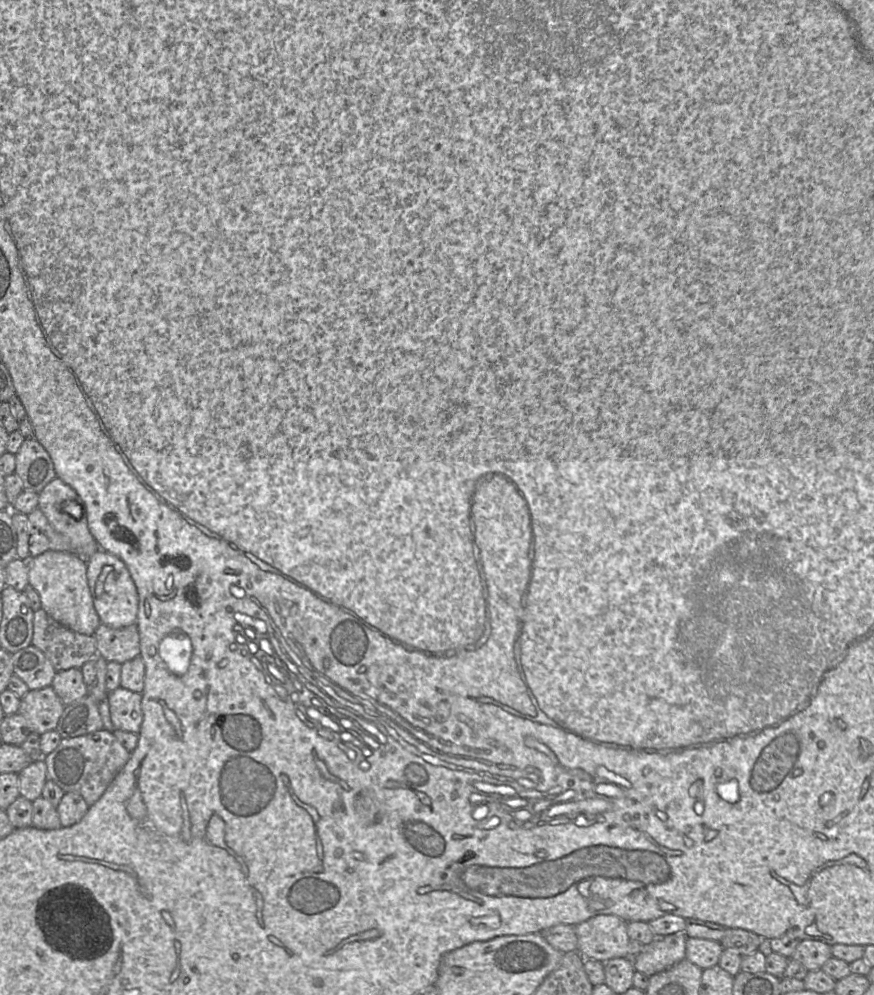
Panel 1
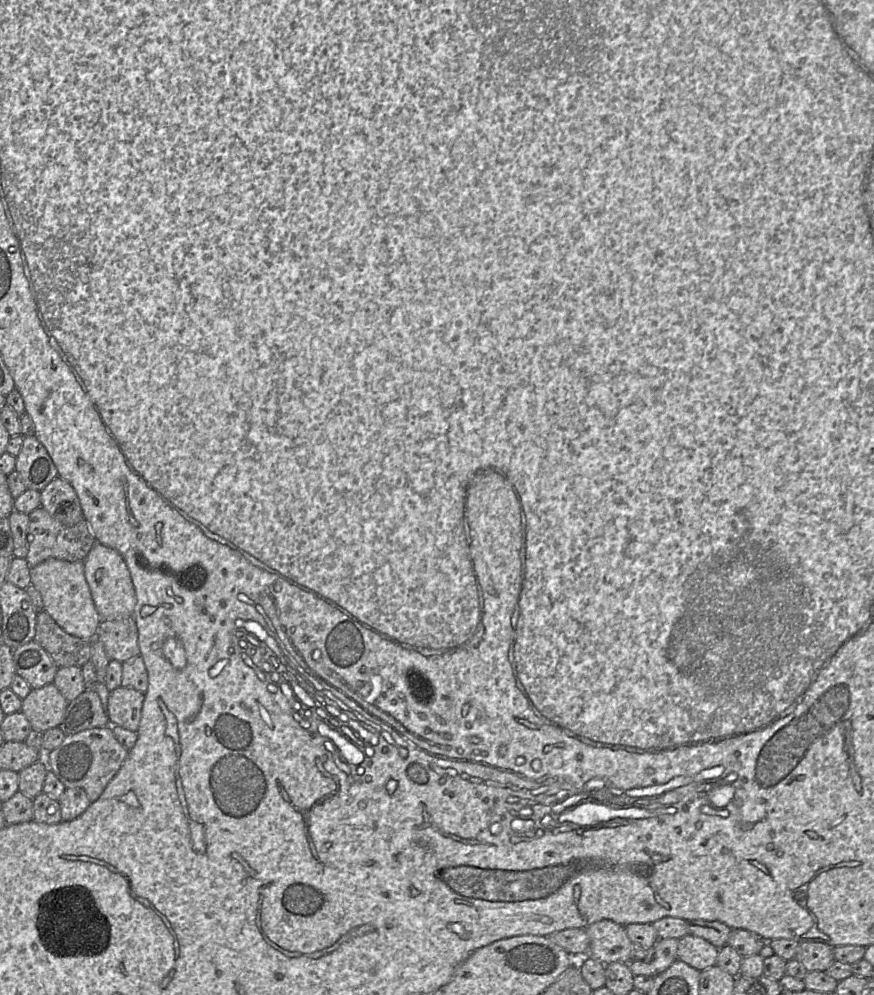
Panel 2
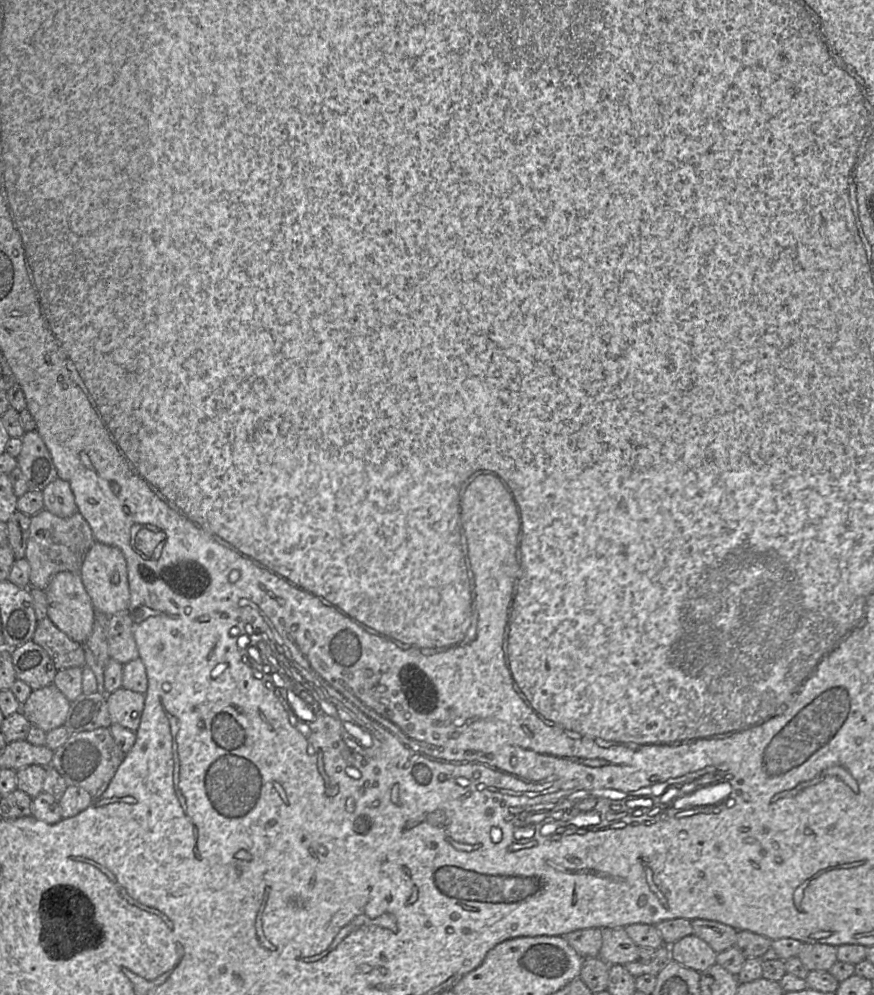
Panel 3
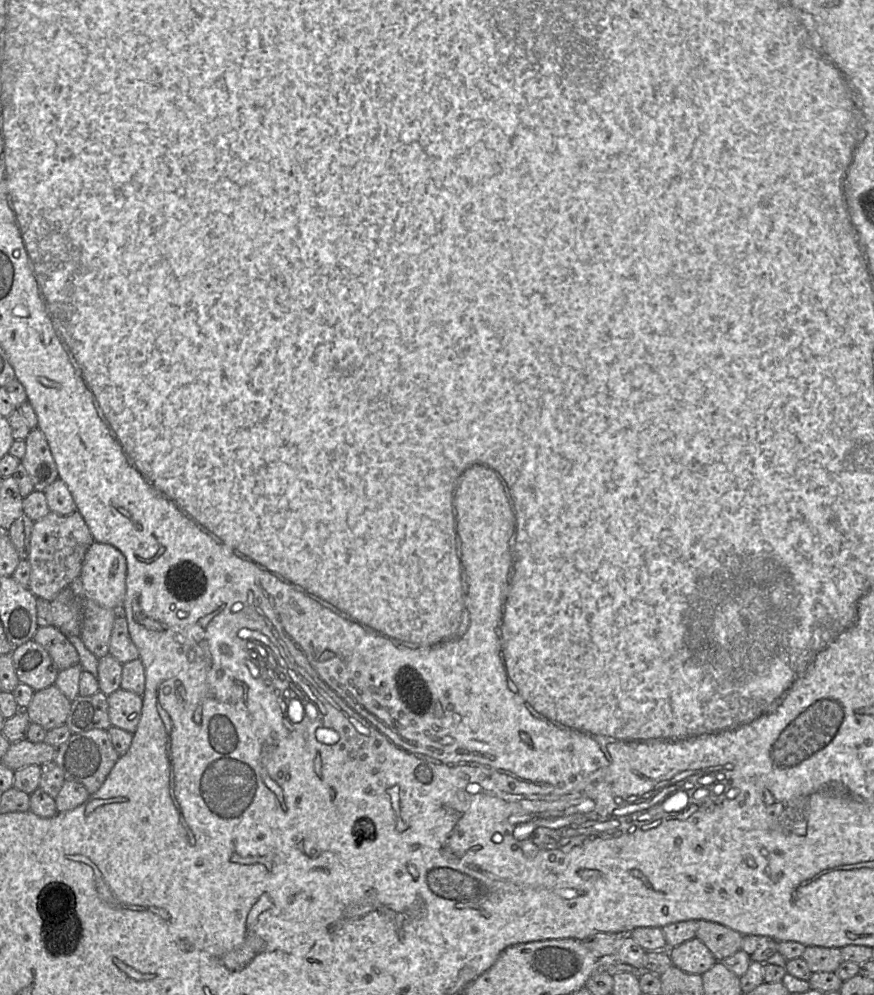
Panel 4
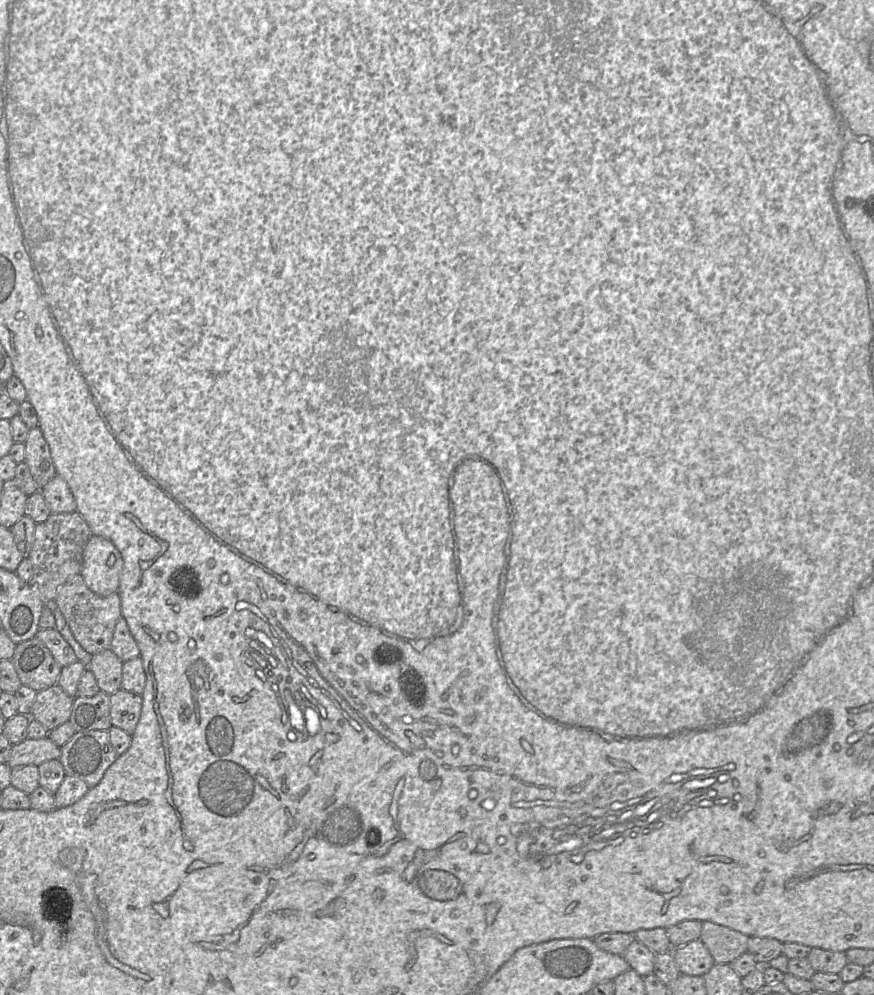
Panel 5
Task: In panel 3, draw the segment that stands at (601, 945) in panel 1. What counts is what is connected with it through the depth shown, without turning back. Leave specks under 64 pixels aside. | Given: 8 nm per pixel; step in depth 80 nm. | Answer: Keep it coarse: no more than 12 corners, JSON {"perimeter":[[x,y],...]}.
{"perimeter":[[599,928],[598,957],[609,965],[638,960],[624,928]]}

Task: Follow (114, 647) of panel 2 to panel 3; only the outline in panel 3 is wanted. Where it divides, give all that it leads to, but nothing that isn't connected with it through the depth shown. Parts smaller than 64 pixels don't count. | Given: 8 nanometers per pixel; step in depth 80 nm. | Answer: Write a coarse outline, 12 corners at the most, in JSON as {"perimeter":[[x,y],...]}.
{"perimeter":[[129,613],[107,618],[110,657],[139,658]]}

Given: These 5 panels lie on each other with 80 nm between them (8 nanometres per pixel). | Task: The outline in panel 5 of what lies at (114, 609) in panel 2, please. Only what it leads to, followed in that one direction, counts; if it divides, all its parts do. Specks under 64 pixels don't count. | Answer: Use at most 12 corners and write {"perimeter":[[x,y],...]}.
{"perimeter":[[91,535],[80,572],[100,596],[117,593],[123,557],[112,541]]}

